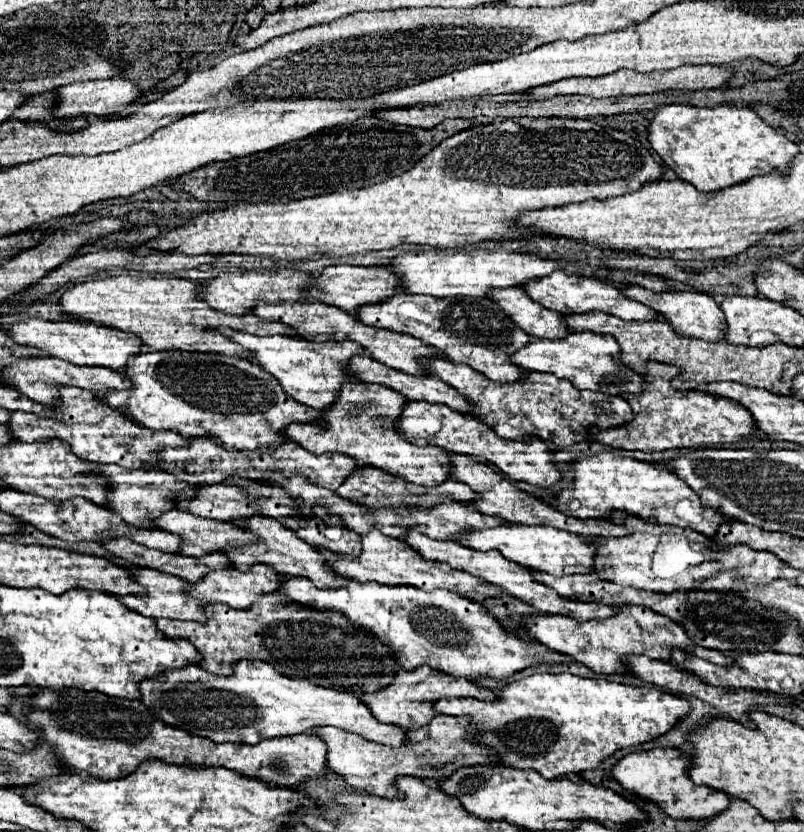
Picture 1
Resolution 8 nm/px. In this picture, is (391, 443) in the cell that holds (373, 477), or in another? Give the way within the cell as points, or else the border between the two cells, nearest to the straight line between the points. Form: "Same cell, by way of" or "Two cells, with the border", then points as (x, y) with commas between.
Two cells, with the border (363, 467), (380, 468), (380, 470), (403, 478), (413, 485), (427, 486), (429, 489), (451, 479)

